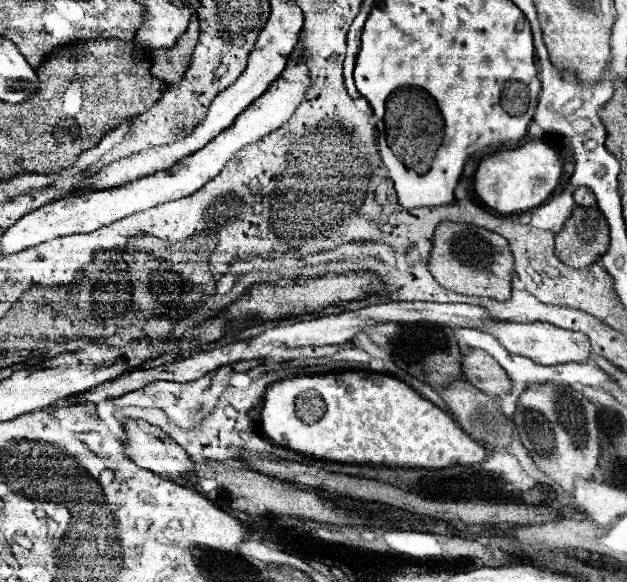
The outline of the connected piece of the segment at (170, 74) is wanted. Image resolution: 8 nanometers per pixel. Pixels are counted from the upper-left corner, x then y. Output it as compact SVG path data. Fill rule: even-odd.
M192 16L184 36L172 48L158 48L152 54L152 74L166 84L176 84L182 80L186 68L190 66L190 56L198 42L198 18Z

